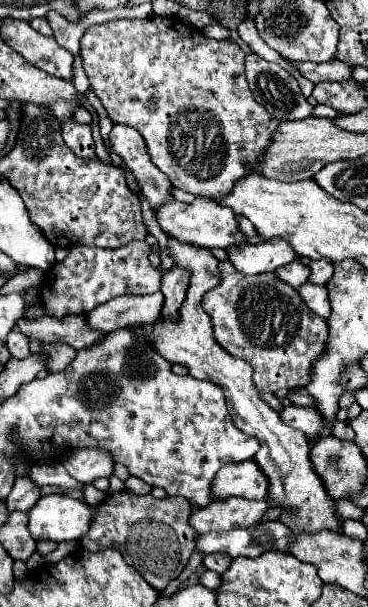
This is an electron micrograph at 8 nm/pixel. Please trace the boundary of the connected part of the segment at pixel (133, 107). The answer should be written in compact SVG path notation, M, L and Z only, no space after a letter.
M149 16L143 20L111 20L91 26L81 38L81 58L91 90L101 100L109 118L135 128L145 140L151 162L175 188L195 196L217 200L229 194L235 180L251 174L243 162L255 162L277 130L277 118L257 104L247 86L243 50L233 40L205 38L179 18Z

